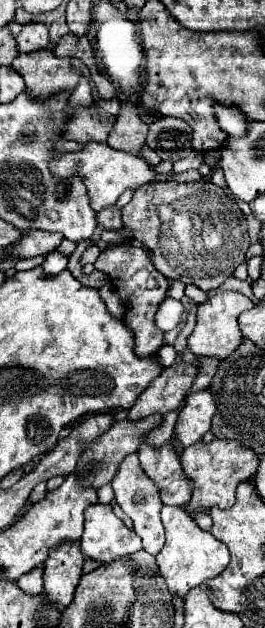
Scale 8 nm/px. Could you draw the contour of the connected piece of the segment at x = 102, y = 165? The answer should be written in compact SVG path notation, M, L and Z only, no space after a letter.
M89 142L85 144L85 148L81 152L71 152L61 155L55 162L51 162L51 172L53 176L61 182L65 178L77 174L85 178L85 186L87 186L87 194L91 198L91 208L95 212L113 206L117 202L117 198L125 192L125 190L139 190L145 184L155 182L155 178L159 176L155 172L155 168L141 156L141 154L129 154L129 152L119 152L109 148L107 144L97 144L97 142Z

